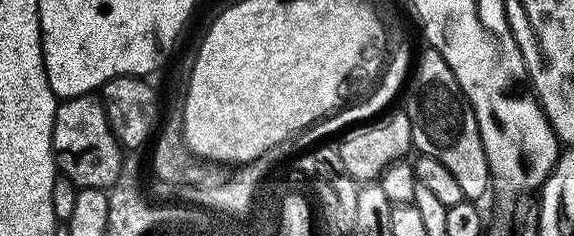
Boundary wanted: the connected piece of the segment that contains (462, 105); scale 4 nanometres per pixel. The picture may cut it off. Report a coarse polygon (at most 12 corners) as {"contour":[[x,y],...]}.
{"contour":[[430,48],[405,90],[414,149],[464,199],[492,193],[481,128],[453,68]]}

